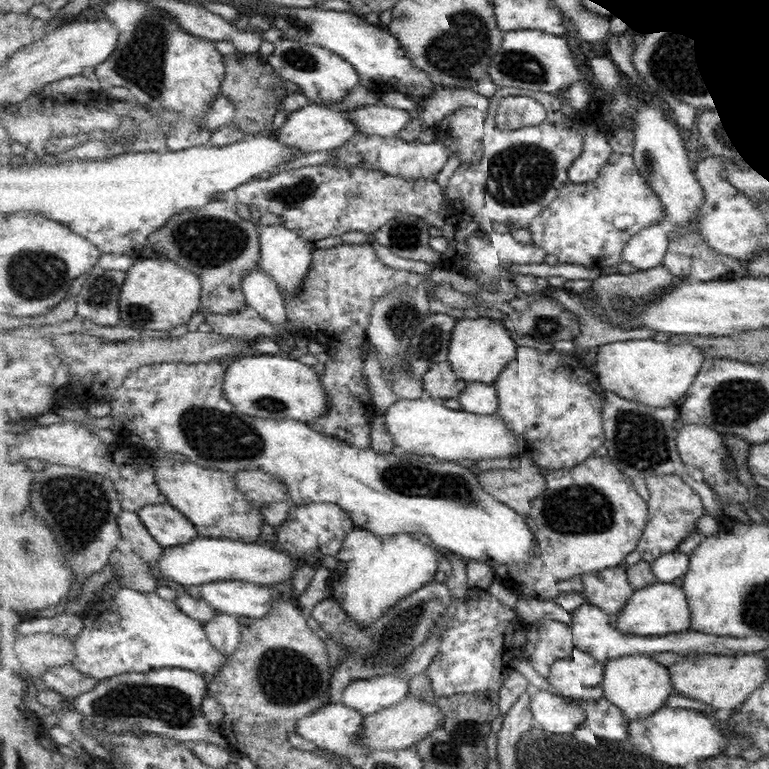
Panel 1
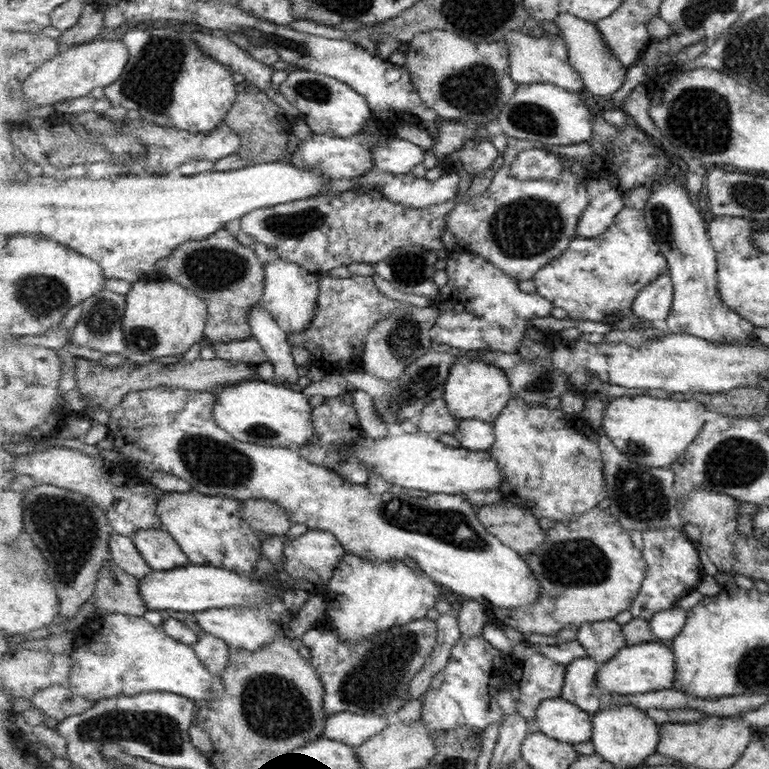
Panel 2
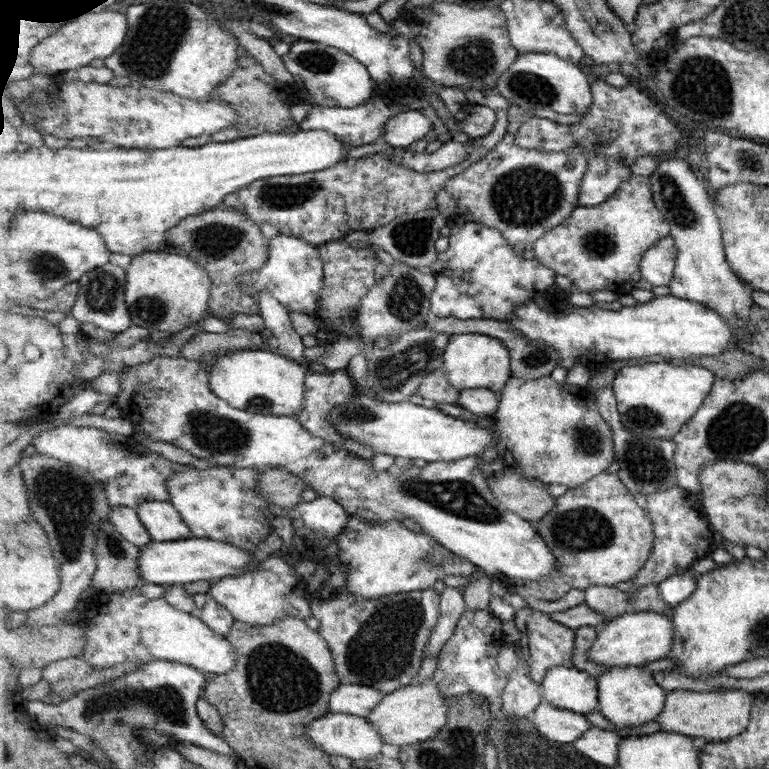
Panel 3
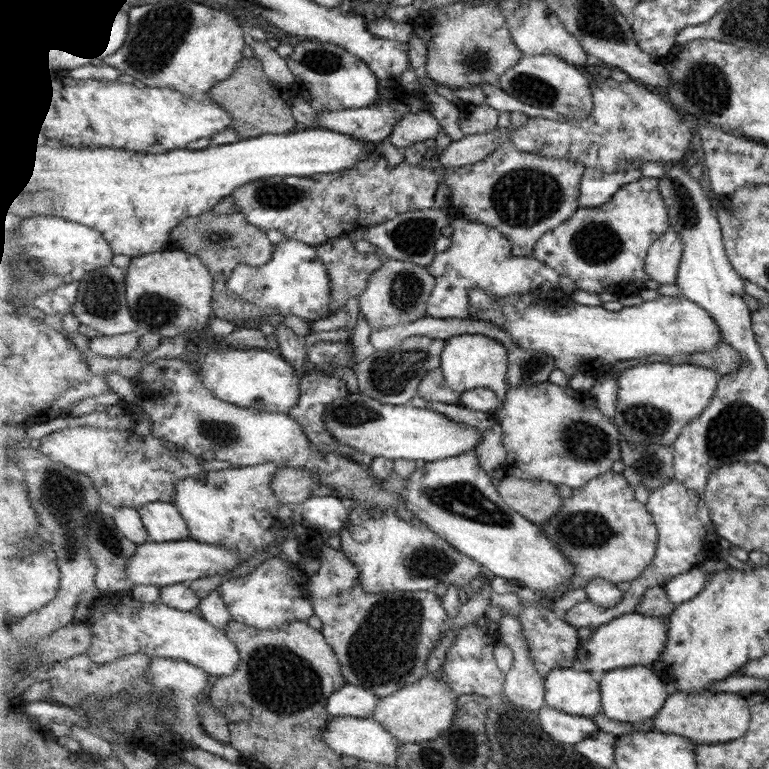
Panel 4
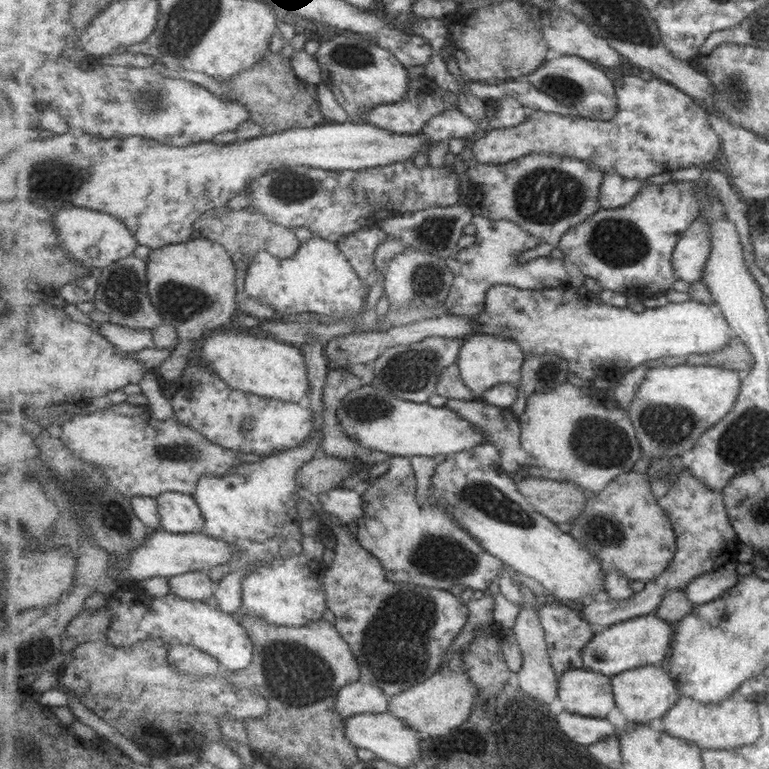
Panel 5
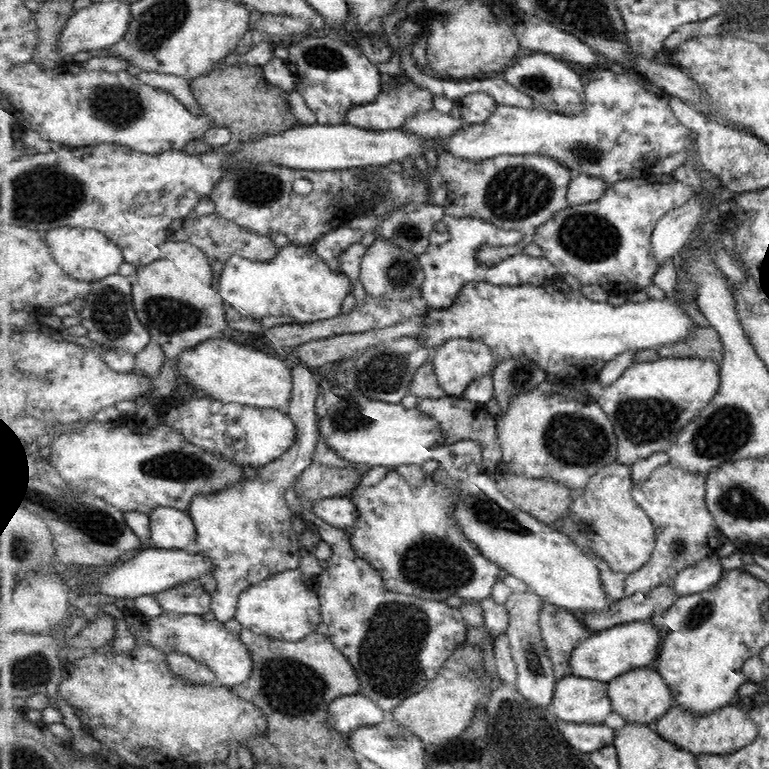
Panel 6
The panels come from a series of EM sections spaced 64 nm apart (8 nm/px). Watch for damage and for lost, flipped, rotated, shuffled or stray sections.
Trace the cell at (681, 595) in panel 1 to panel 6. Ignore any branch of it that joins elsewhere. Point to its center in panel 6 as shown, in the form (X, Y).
(607, 655)

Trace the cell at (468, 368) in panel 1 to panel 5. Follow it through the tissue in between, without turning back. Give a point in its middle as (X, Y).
(486, 361)

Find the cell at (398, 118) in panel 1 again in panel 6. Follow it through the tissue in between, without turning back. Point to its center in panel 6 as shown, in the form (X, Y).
(431, 124)

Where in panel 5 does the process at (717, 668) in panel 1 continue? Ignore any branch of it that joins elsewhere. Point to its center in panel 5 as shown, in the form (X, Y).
(735, 724)

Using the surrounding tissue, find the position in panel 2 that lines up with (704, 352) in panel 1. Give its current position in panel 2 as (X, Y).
(705, 410)

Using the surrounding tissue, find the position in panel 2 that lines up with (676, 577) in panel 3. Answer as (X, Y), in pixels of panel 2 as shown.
(672, 611)

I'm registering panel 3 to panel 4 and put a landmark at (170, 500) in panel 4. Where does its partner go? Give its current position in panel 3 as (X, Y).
(170, 500)

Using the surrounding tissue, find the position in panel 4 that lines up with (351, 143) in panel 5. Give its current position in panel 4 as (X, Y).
(327, 149)

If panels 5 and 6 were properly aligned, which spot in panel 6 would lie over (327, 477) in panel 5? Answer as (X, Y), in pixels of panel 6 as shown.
(318, 488)

